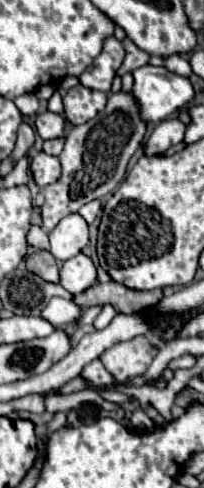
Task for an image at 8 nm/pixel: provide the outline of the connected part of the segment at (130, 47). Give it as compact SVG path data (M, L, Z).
M128 38L124 40L124 50L126 50L126 58L124 58L124 62L122 62L120 70L118 70L118 76L126 74L126 72L132 72L132 70L136 70L136 68L140 68L140 66L144 66L144 64L148 64L150 54L146 54L144 50L140 50L140 48L138 48L136 44L132 44Z

